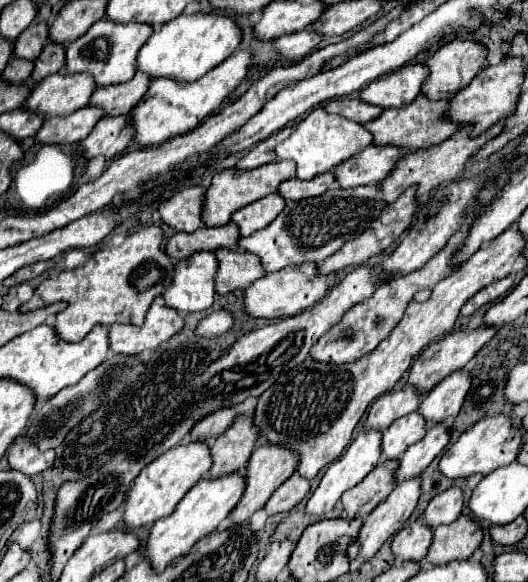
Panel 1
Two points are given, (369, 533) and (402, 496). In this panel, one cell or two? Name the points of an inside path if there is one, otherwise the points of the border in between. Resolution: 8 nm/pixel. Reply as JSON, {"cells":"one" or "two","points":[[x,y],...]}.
{"cells":"one","points":[[376,532]]}

